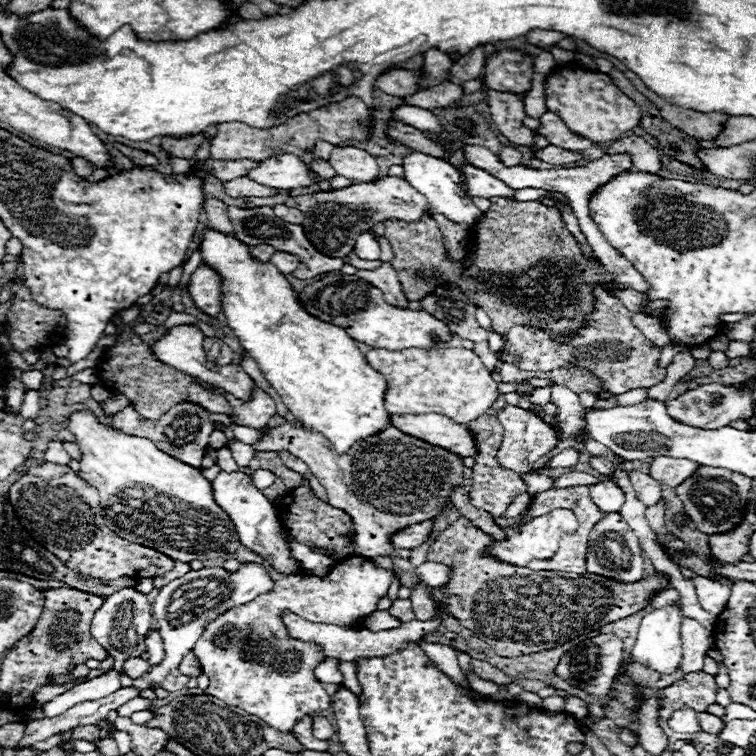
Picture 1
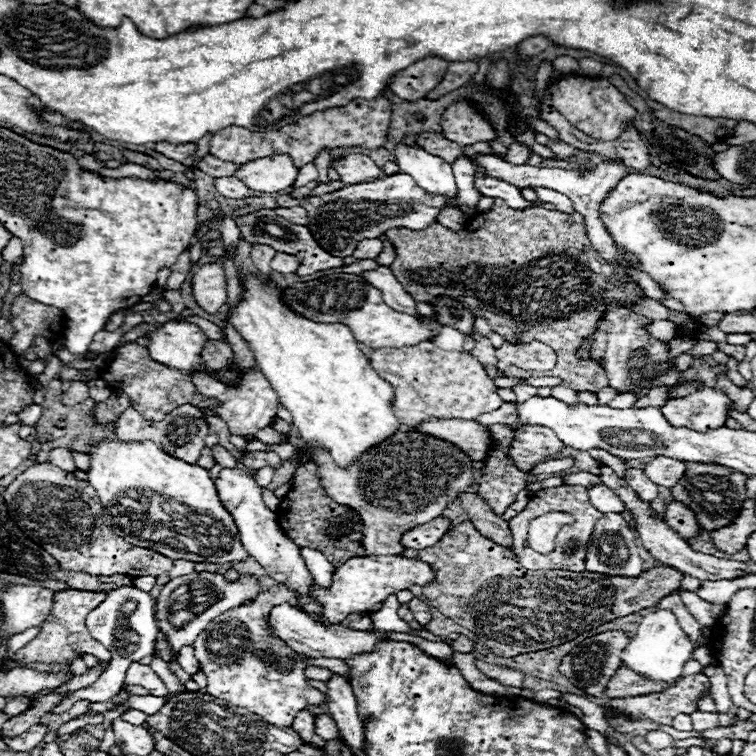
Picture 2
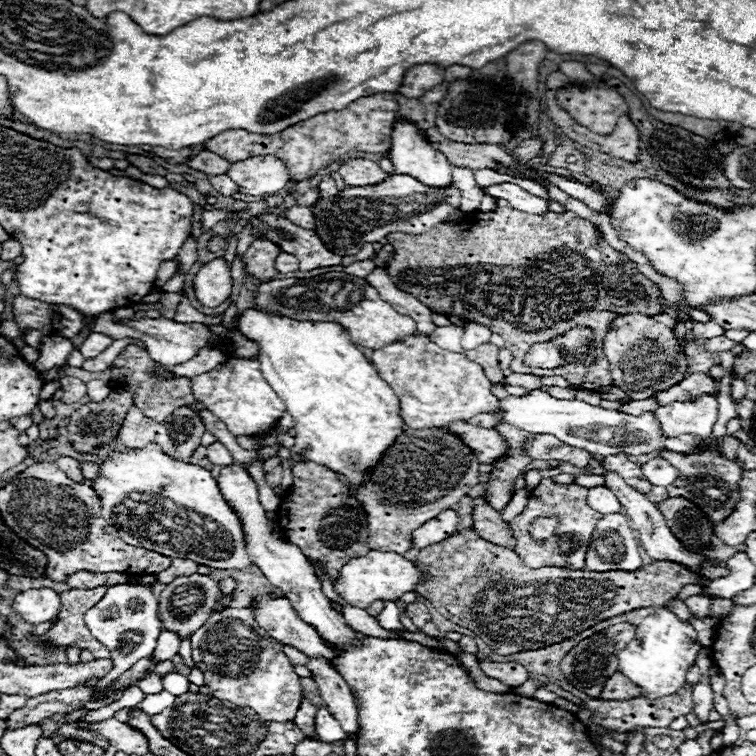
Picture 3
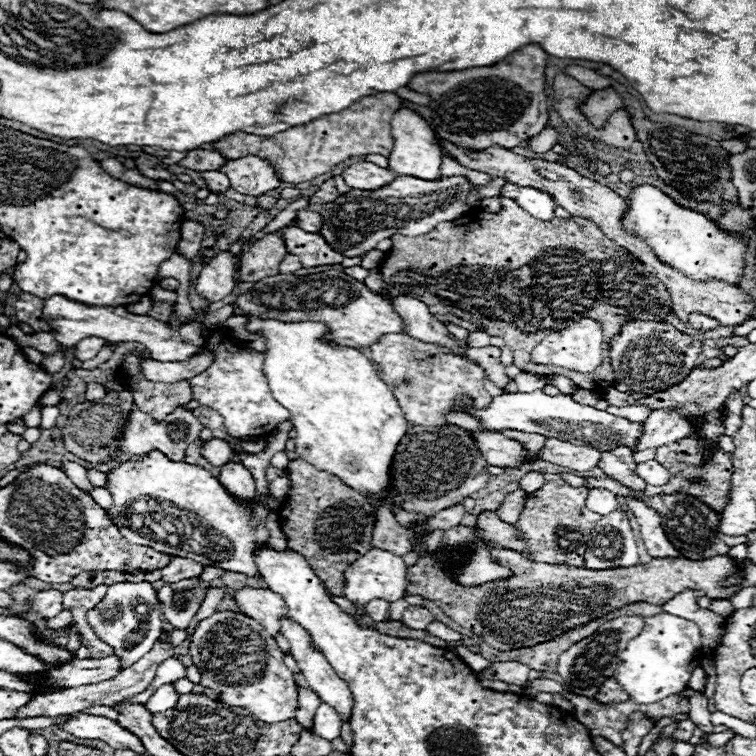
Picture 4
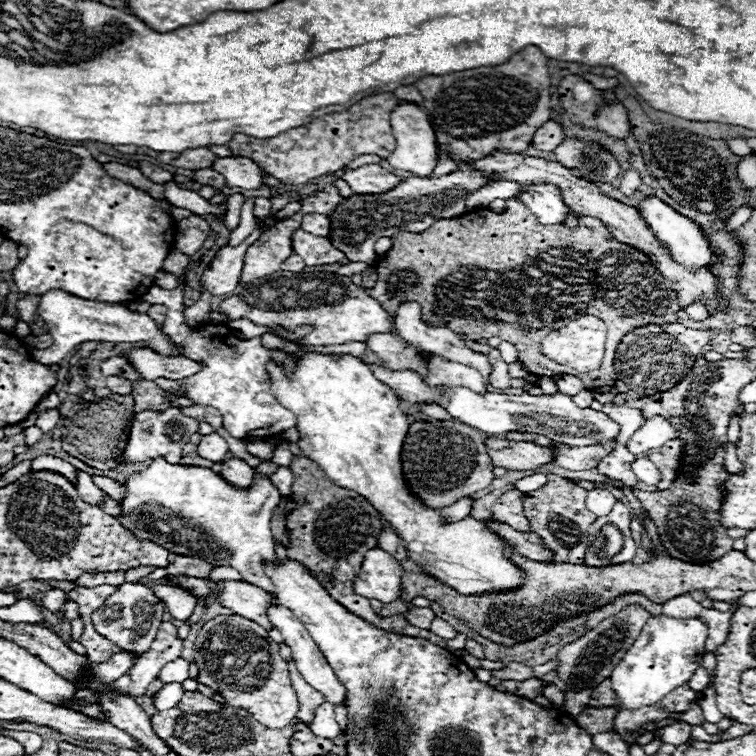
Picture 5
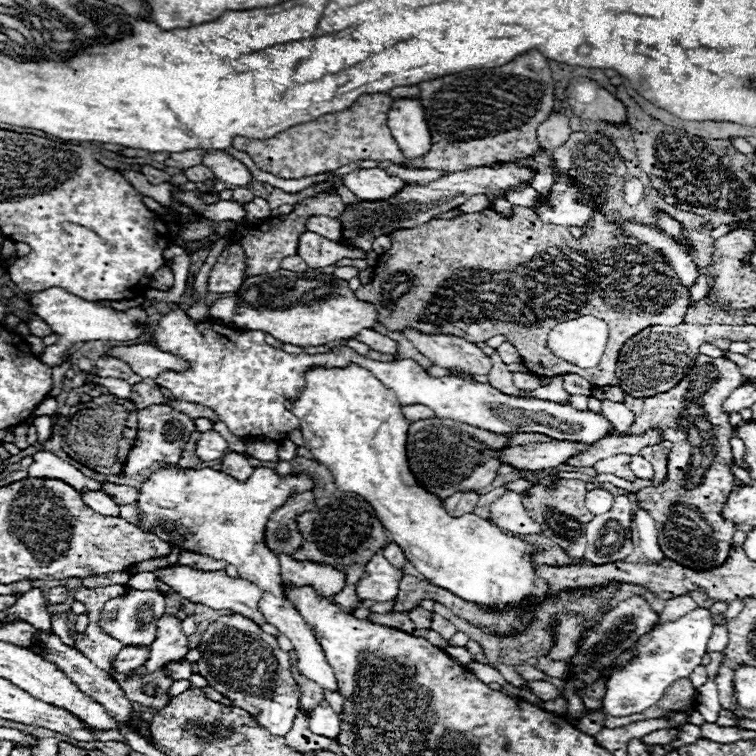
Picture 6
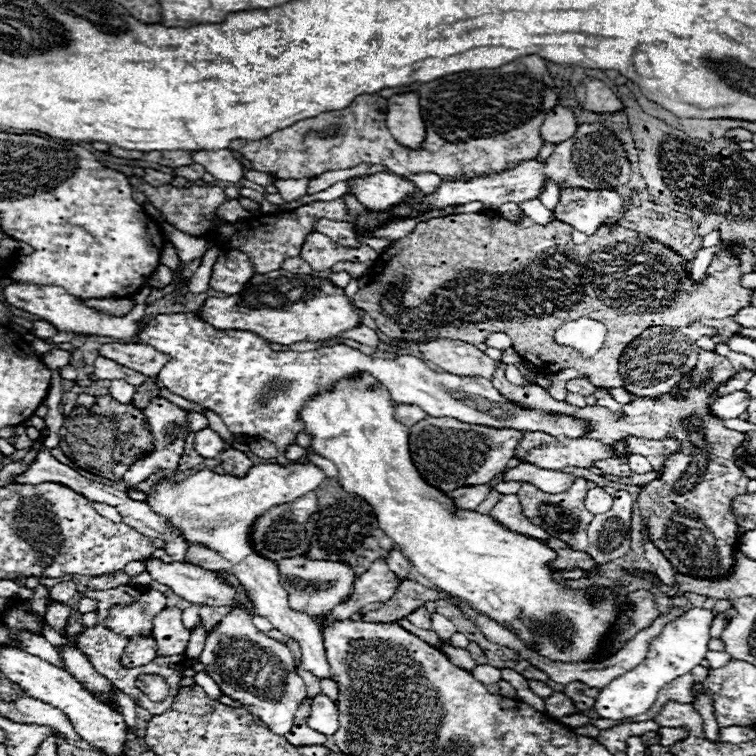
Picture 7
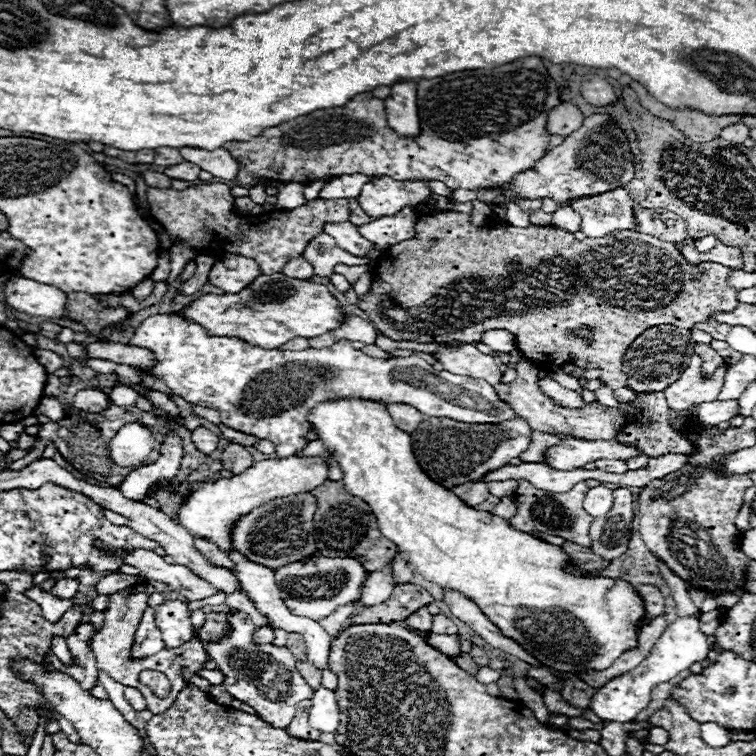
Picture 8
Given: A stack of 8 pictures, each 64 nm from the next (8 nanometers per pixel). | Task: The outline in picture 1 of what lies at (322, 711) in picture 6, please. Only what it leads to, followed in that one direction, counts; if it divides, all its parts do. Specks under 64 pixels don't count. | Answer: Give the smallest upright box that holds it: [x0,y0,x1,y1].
[312,716,334,740]

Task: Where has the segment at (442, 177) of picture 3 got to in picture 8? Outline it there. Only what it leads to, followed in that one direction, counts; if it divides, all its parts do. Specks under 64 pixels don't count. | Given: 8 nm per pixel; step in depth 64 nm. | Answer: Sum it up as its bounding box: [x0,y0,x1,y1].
[384,82,420,138]

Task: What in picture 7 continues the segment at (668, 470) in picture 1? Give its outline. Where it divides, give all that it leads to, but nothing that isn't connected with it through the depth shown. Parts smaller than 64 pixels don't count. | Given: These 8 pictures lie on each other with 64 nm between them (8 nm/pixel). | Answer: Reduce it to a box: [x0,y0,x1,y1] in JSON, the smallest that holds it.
[628,454,652,474]

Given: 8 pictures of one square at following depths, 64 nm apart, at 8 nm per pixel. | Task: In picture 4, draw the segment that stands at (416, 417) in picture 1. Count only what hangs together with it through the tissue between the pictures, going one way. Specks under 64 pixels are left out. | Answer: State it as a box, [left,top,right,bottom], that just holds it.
[470,430,526,468]

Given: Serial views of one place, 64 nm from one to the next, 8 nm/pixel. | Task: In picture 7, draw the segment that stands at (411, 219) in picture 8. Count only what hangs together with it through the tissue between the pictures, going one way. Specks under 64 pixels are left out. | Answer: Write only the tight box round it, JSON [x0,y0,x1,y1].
[372,220,416,240]

